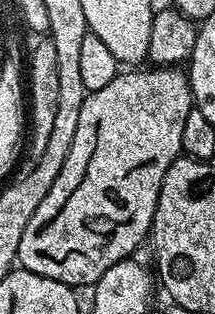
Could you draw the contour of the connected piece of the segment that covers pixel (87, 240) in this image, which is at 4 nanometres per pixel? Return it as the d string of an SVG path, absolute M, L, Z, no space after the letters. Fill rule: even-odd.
M138 67L133 71L119 72L112 83L100 87L100 91L87 92L84 107L80 107L80 119L76 123L76 136L72 139L72 147L68 150L68 159L64 159L64 167L60 167L60 175L56 175L56 183L48 187L48 195L40 207L36 207L36 215L28 219L28 227L24 227L24 235L20 235L17 264L23 269L32 271L36 275L44 275L48 279L56 279L60 283L71 287L86 285L92 287L116 263L127 260L138 249L142 240L147 240L154 223L154 212L160 195L160 187L164 175L168 175L168 167L182 153L182 140L184 139L184 119L188 119L191 109L194 108L194 99L190 96L190 78L178 67Z

